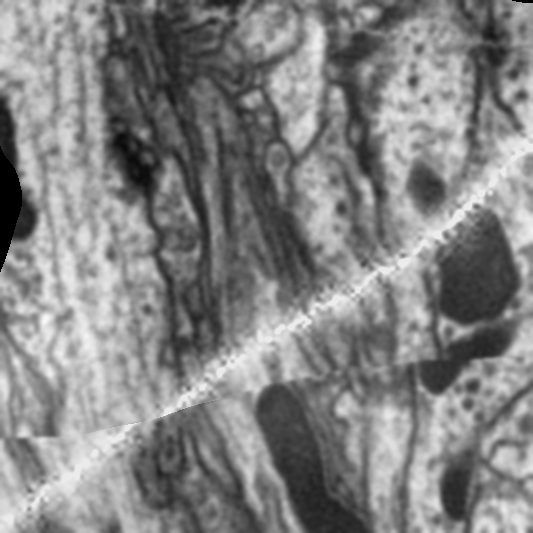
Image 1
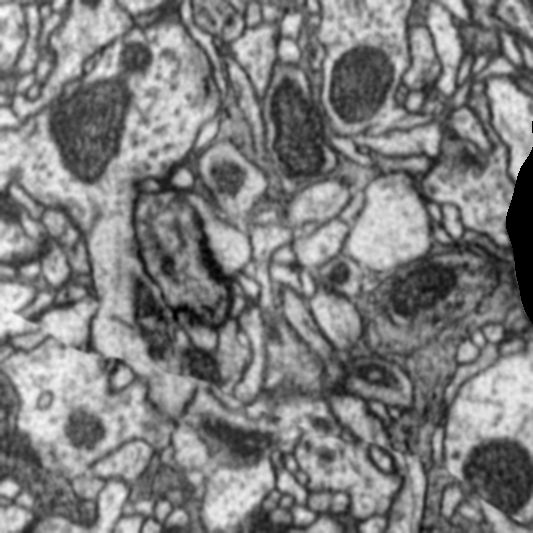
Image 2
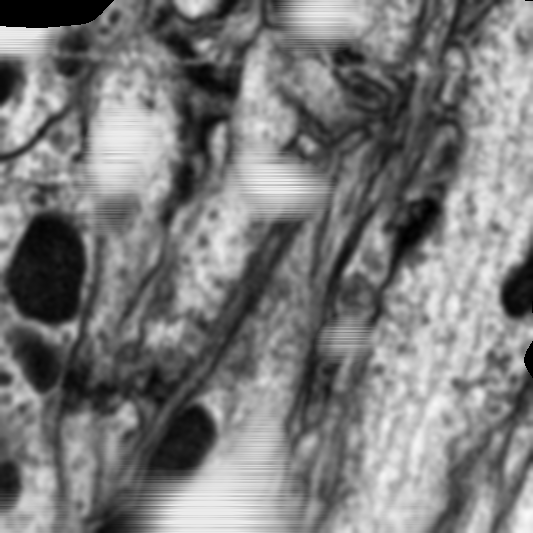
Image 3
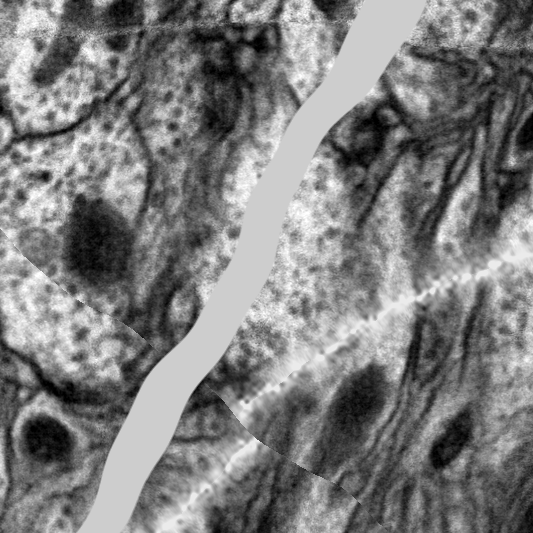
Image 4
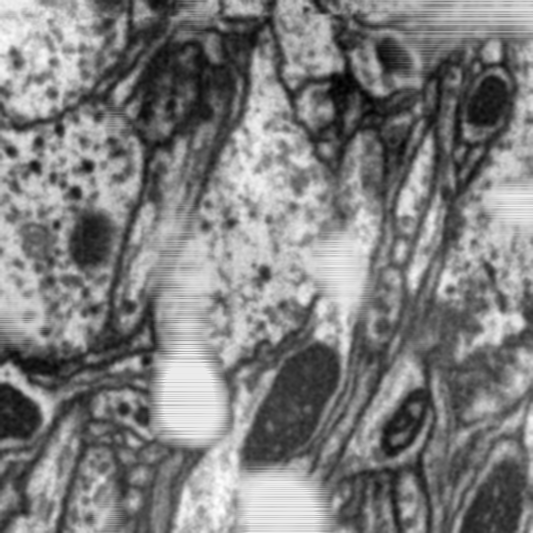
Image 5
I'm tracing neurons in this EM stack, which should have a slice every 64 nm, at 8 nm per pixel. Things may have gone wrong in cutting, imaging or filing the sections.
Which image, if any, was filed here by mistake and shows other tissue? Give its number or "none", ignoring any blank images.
2

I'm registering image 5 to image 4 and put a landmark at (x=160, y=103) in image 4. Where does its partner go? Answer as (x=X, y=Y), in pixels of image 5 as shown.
(x=152, y=94)

